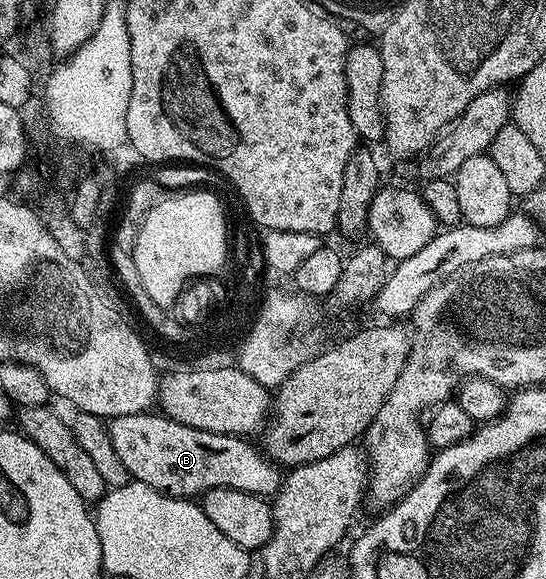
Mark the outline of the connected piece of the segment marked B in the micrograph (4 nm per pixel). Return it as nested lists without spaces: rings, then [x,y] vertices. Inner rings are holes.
[[[141,411],[109,420],[108,430],[112,447],[116,449],[120,461],[124,461],[124,469],[128,469],[131,480],[179,497],[198,497],[217,487],[240,489],[244,493],[263,497],[277,495],[284,478],[283,472],[279,464],[267,459],[255,444],[254,448],[245,438],[236,435],[221,435],[204,429],[192,429],[180,421],[168,418],[165,413],[154,414],[150,411]]]

